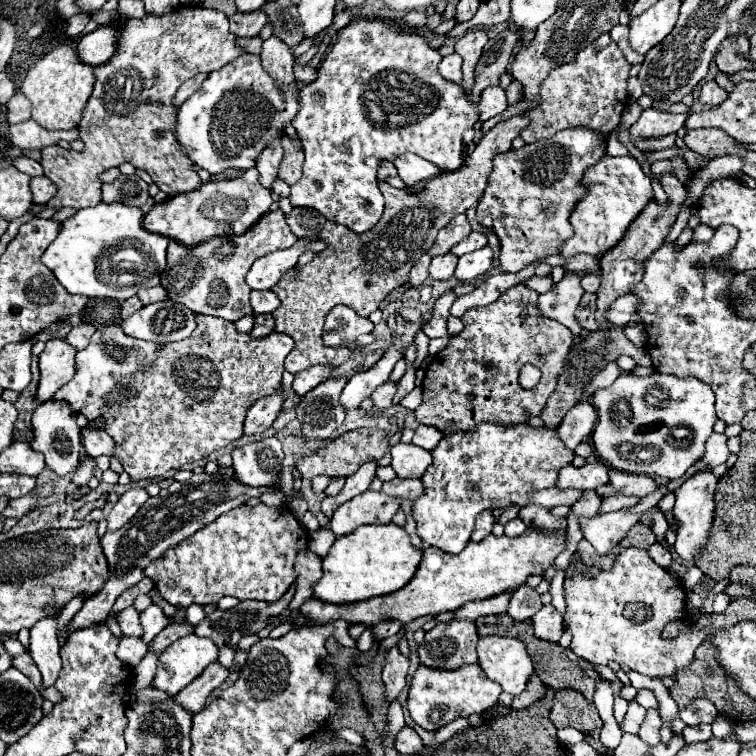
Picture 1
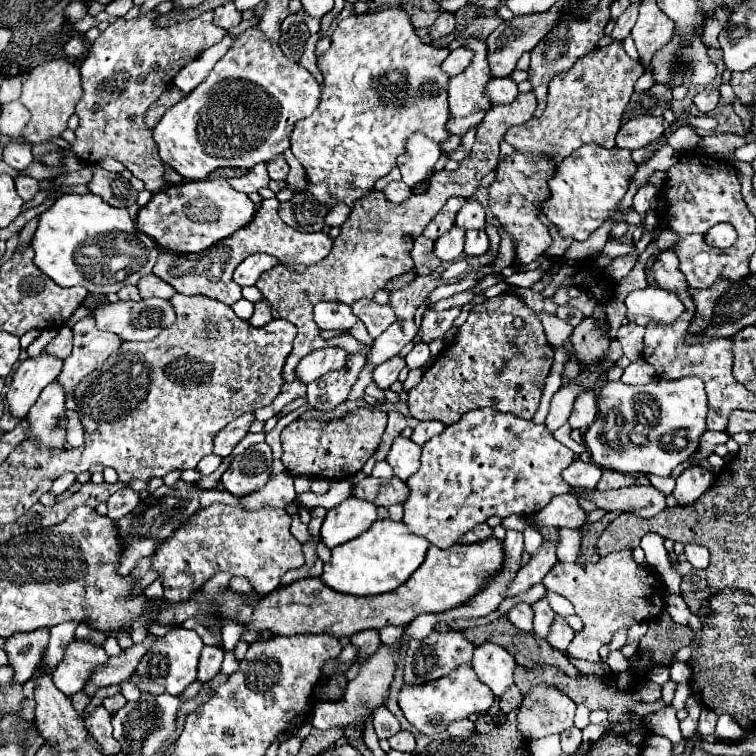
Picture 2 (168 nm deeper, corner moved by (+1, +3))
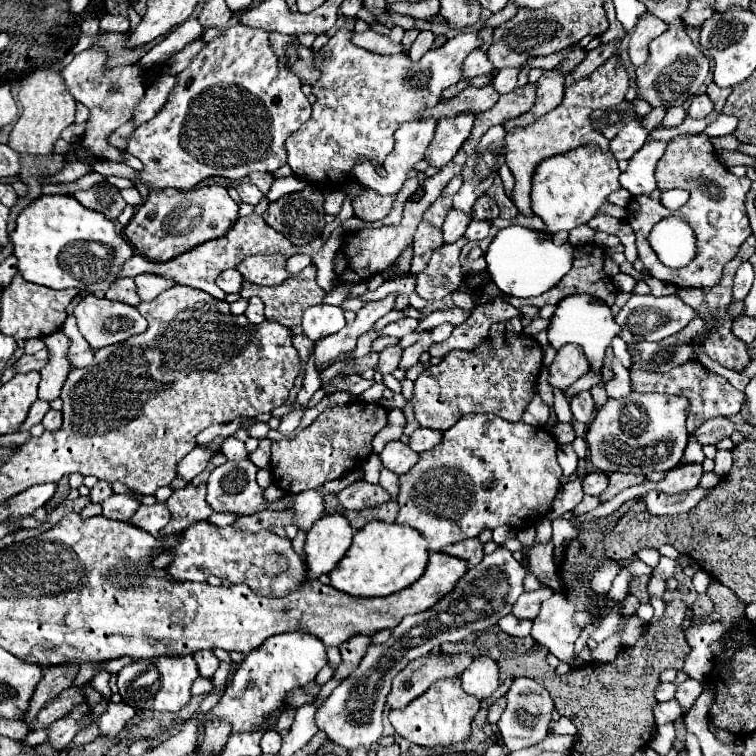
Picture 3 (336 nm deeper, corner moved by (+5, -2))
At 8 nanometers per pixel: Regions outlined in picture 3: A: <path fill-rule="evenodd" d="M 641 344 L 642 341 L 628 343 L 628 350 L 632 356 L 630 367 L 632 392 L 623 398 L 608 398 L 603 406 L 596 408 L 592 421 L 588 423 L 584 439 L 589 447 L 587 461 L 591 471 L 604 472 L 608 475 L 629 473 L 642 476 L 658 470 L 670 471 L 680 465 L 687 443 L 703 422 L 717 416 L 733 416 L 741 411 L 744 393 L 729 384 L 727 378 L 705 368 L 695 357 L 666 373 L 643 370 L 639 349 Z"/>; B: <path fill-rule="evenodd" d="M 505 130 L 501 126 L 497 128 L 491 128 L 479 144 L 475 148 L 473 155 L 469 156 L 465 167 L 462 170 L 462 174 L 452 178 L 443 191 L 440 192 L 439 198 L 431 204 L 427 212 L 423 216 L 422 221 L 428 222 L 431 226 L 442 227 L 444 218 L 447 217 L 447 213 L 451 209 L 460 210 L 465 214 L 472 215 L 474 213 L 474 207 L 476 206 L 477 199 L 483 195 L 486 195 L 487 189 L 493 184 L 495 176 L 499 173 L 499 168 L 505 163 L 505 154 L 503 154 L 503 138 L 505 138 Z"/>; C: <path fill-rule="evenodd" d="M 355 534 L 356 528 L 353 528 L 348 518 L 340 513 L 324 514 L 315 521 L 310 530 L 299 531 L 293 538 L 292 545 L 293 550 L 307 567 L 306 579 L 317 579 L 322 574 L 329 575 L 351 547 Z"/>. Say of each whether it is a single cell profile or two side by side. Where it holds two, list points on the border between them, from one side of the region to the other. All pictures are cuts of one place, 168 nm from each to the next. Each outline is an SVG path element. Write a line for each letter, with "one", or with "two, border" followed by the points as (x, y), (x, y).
A: two, border (632, 391), (660, 392), (685, 396), (689, 402), (686, 430), (691, 435)
B: two, border (460, 174), (462, 182), (452, 196), (452, 208)
C: two, border (307, 531), (303, 547), (305, 563)

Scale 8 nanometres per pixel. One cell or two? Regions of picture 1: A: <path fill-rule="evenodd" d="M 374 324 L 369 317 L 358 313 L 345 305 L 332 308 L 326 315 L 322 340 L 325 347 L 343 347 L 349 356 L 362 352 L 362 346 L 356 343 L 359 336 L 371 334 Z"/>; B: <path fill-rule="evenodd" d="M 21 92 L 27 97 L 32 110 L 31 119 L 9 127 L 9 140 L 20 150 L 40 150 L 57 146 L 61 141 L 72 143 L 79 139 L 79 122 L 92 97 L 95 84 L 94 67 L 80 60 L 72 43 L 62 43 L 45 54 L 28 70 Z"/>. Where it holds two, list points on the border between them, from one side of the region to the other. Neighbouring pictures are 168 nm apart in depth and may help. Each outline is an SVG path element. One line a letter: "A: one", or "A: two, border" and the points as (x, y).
A: one
B: two, border (31, 119), (48, 129), (77, 128)

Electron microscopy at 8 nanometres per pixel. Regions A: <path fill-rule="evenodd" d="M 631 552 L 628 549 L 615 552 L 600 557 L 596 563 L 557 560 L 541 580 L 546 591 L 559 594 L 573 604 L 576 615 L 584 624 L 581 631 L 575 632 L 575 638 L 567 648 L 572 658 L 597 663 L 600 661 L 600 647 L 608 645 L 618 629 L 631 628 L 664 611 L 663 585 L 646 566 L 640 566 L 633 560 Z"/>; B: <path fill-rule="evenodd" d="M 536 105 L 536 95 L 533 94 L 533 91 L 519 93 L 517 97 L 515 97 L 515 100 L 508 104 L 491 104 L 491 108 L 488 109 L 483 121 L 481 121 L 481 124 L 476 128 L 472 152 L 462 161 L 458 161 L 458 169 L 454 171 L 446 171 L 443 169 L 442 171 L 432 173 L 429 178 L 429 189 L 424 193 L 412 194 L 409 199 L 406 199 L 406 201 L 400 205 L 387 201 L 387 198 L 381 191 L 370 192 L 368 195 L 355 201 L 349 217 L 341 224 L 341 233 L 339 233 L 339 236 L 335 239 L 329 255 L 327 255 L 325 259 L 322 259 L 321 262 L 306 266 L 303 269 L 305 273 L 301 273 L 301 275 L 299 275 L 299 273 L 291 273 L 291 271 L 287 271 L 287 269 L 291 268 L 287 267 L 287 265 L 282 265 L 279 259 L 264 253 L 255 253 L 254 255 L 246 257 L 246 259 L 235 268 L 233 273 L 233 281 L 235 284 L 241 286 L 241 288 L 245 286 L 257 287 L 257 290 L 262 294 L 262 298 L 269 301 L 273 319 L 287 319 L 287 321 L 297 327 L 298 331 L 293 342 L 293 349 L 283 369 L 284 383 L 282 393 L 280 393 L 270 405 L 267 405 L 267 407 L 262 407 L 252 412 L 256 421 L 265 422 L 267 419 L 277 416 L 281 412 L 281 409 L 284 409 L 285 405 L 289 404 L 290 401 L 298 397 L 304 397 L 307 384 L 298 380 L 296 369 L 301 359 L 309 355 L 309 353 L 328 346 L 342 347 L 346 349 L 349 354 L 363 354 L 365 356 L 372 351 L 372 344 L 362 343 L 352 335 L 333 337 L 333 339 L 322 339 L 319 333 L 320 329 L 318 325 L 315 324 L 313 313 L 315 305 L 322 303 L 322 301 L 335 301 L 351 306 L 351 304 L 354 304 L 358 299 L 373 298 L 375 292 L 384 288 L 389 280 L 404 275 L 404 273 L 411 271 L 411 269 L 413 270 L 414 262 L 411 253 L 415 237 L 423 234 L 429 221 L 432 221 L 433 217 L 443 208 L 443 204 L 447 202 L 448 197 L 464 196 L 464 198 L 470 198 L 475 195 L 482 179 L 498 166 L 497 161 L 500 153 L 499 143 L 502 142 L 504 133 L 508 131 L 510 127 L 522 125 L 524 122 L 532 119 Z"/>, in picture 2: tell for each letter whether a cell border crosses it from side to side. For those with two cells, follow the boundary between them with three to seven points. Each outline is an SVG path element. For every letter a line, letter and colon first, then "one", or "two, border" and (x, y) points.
A: one
B: two, border (280, 264), (267, 268), (258, 277), (254, 283), (255, 285)

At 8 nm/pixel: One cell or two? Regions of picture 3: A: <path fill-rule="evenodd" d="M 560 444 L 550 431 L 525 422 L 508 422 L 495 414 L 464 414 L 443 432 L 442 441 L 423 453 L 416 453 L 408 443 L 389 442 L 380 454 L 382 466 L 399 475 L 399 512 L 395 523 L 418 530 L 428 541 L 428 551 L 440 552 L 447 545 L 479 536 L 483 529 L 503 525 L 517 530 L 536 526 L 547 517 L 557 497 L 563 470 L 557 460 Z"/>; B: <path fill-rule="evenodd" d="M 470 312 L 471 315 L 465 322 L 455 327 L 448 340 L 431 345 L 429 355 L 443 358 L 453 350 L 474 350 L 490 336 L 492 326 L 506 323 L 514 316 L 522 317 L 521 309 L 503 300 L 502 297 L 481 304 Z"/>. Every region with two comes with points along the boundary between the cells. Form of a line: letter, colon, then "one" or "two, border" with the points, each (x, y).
A: two, border (419, 453), (416, 462), (399, 476)
B: one

